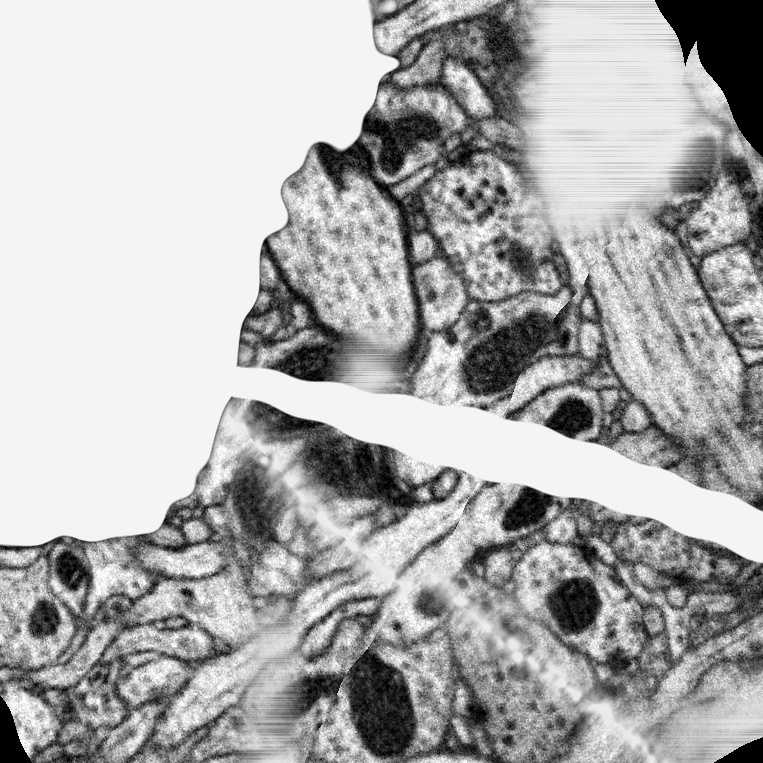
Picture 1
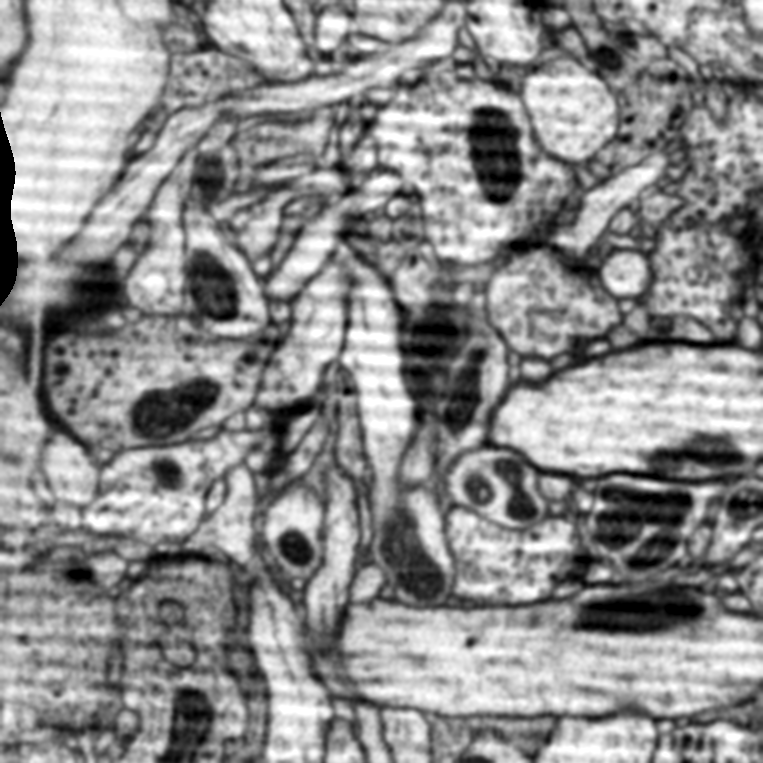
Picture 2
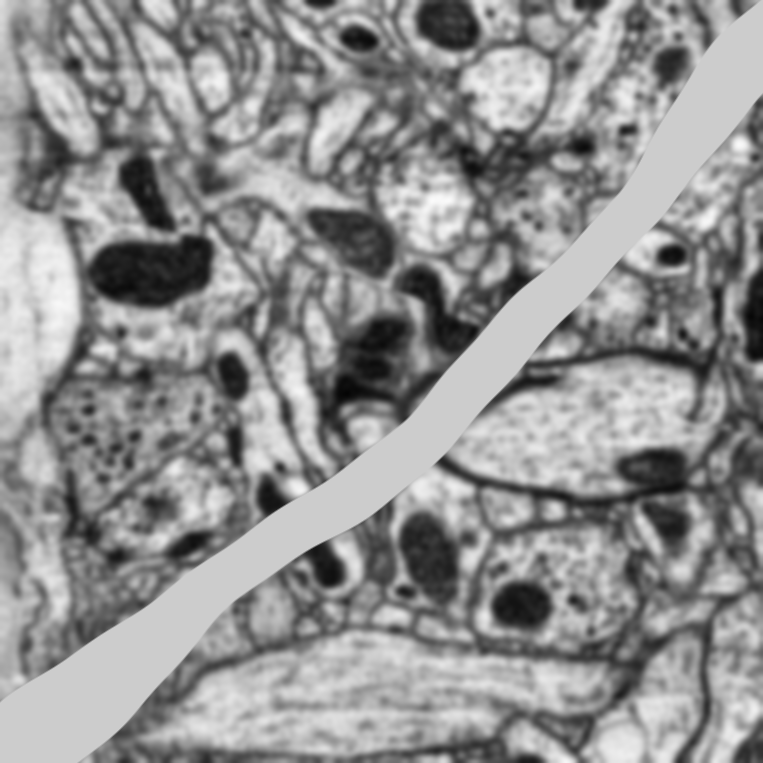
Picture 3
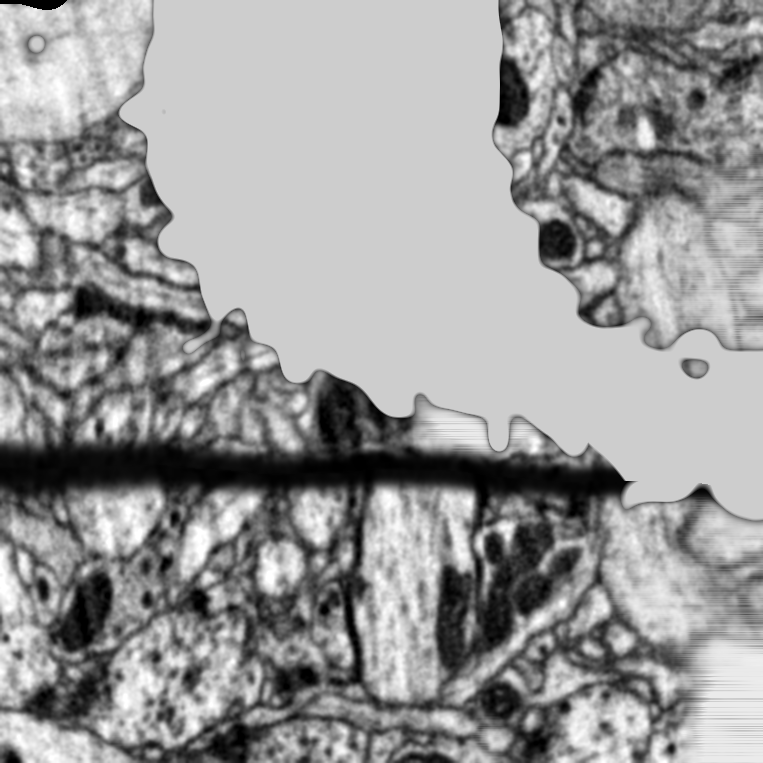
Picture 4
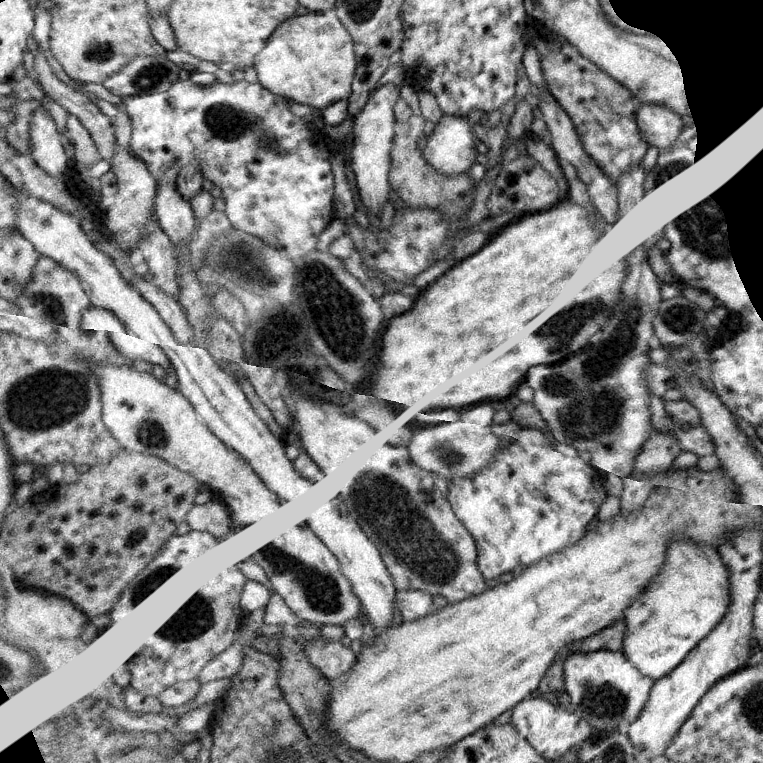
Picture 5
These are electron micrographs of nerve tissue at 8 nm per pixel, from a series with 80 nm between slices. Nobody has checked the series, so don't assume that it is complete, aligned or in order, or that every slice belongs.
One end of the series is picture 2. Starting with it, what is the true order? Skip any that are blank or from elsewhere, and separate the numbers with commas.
2, 4, 5, 1, 3

